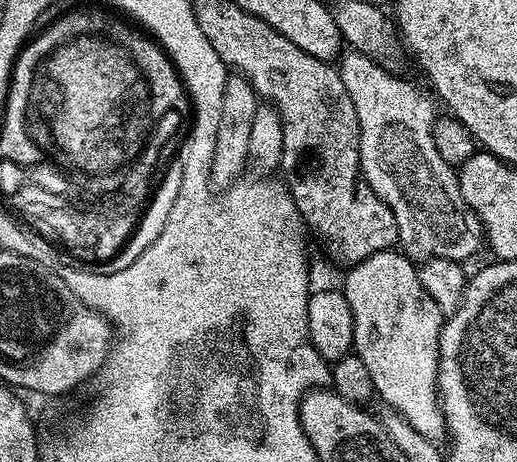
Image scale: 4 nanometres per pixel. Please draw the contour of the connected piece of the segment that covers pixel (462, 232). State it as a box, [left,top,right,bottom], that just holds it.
[340,50,484,262]

